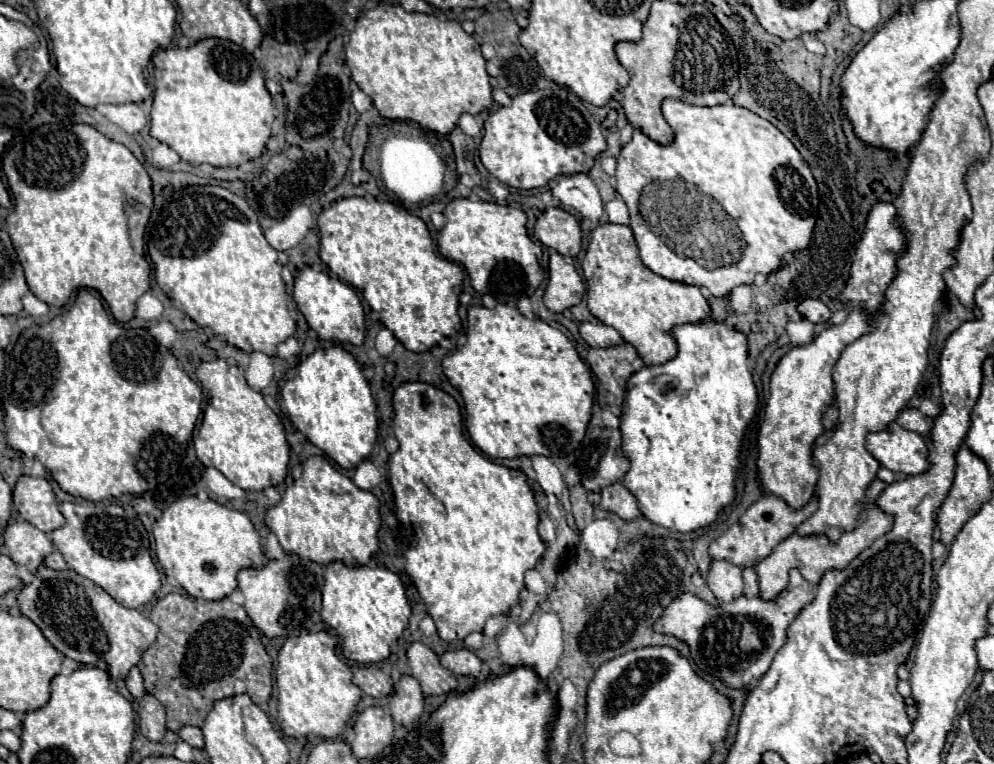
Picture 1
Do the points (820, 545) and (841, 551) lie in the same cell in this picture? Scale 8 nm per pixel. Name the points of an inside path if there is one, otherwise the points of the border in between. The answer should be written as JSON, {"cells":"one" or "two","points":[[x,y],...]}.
{"cells":"one","points":[[831,548]]}

